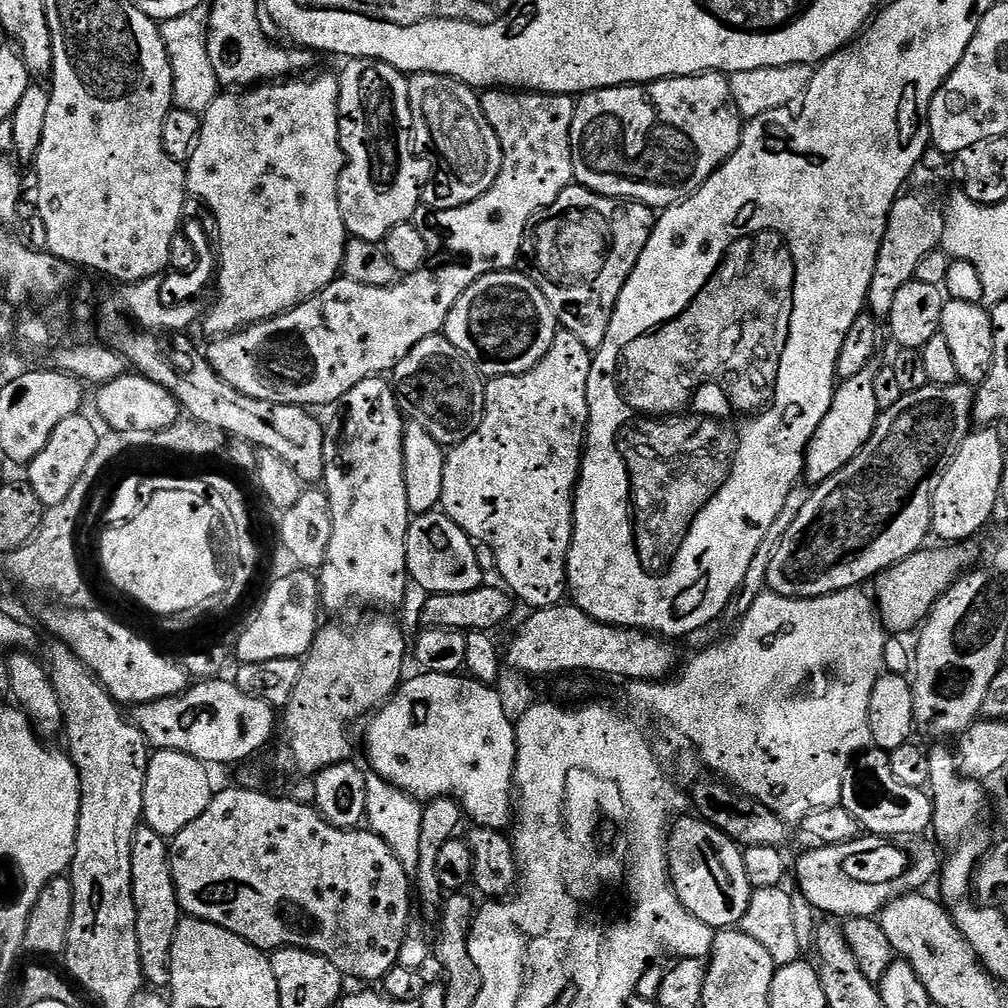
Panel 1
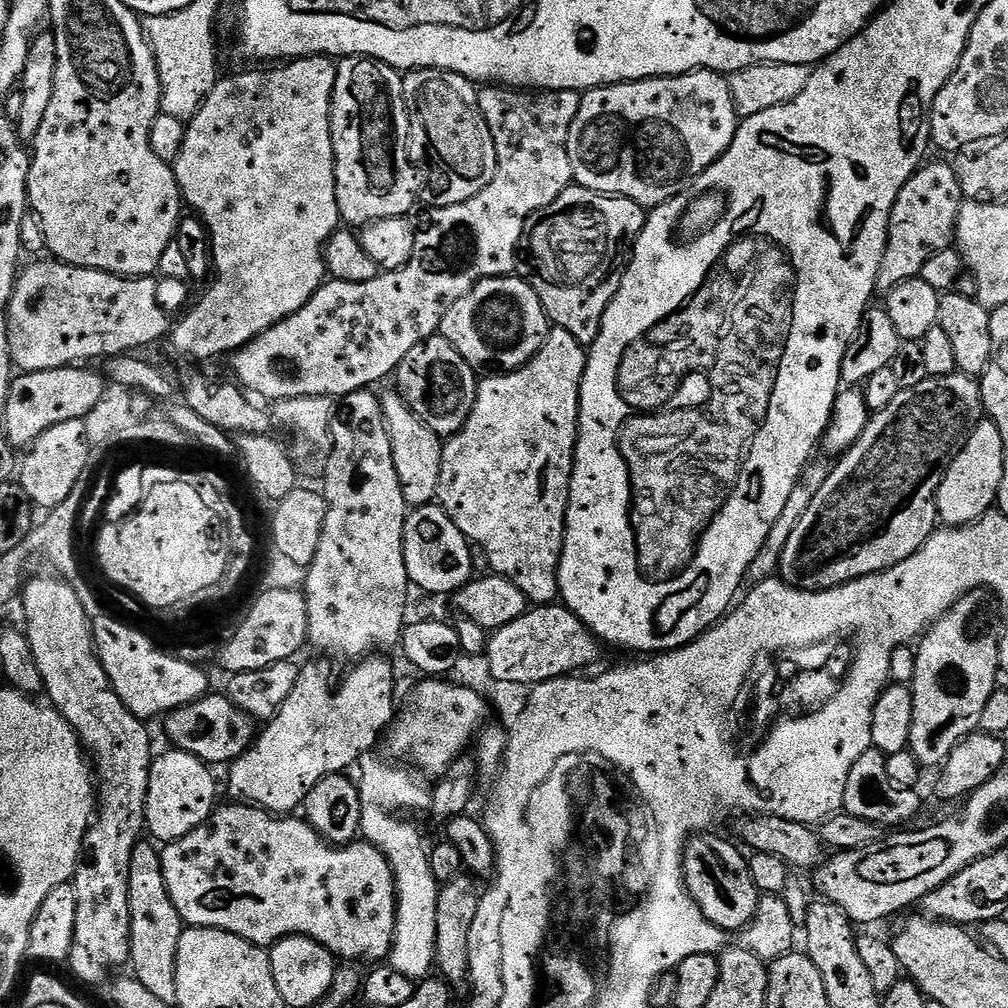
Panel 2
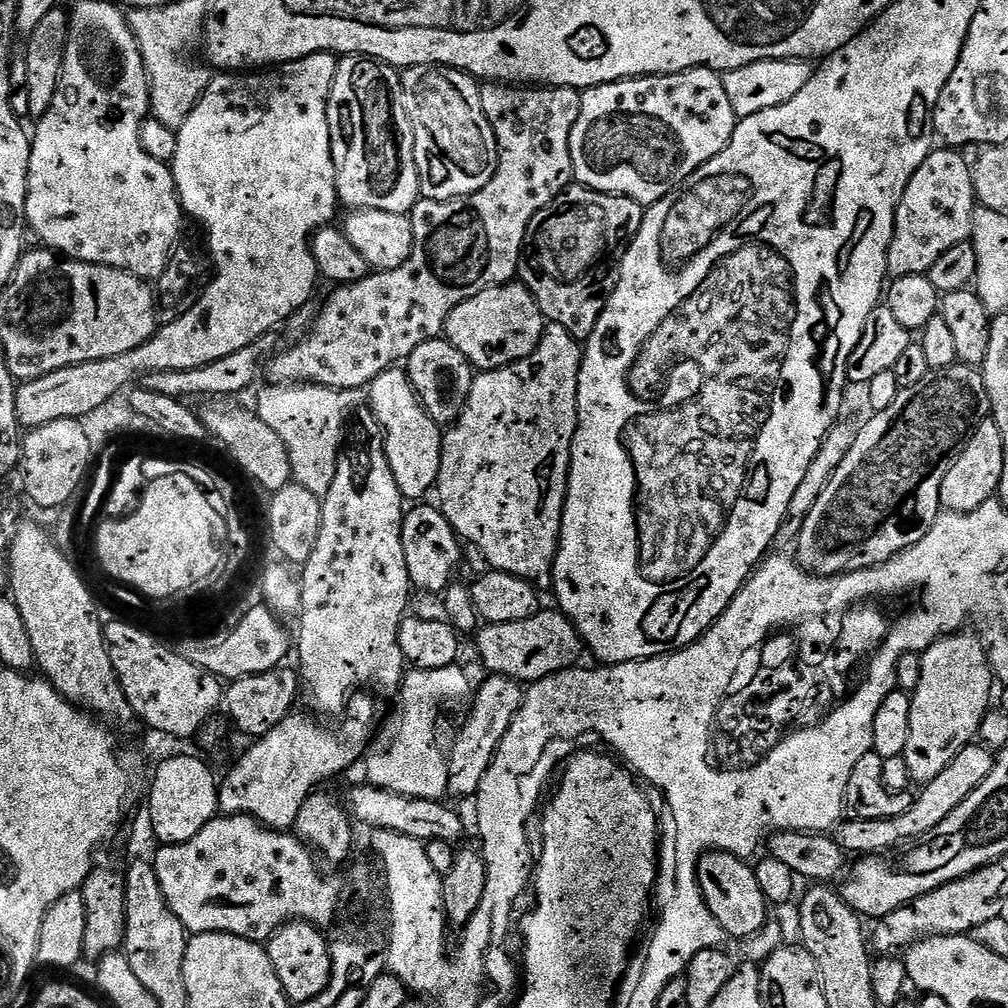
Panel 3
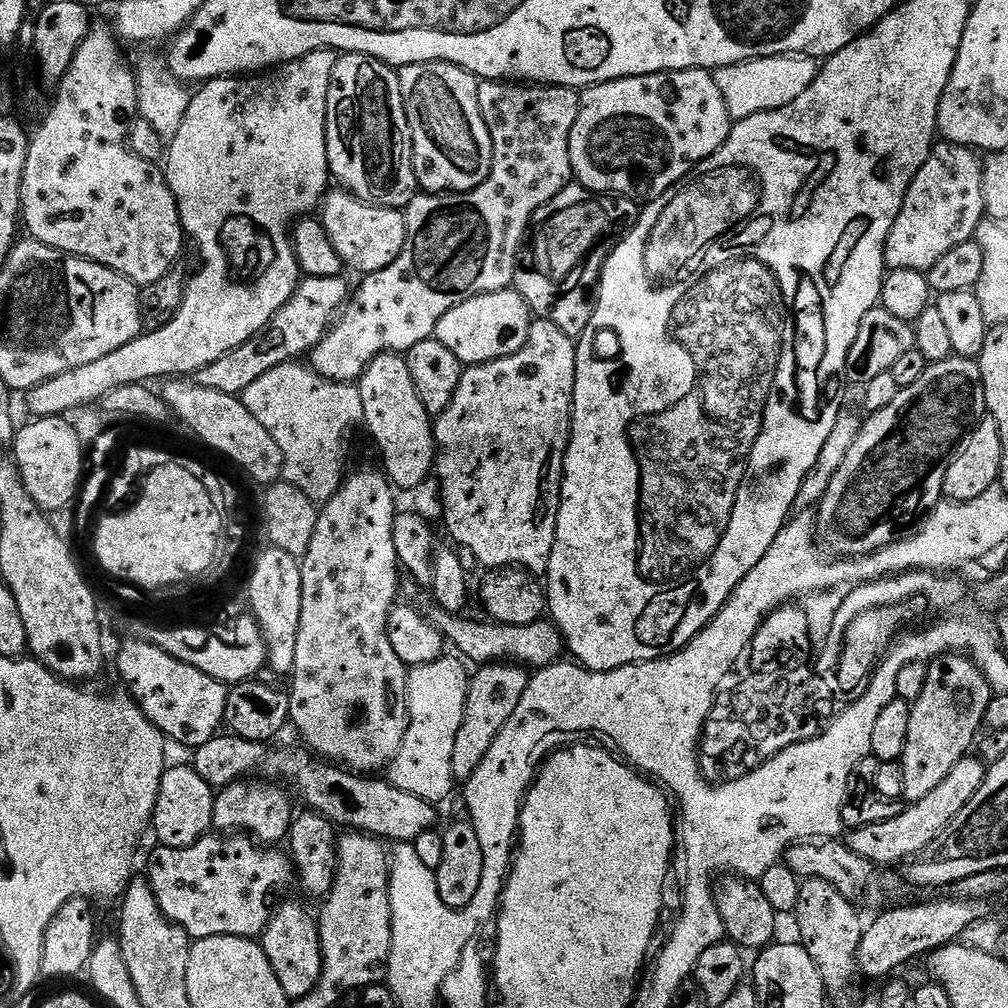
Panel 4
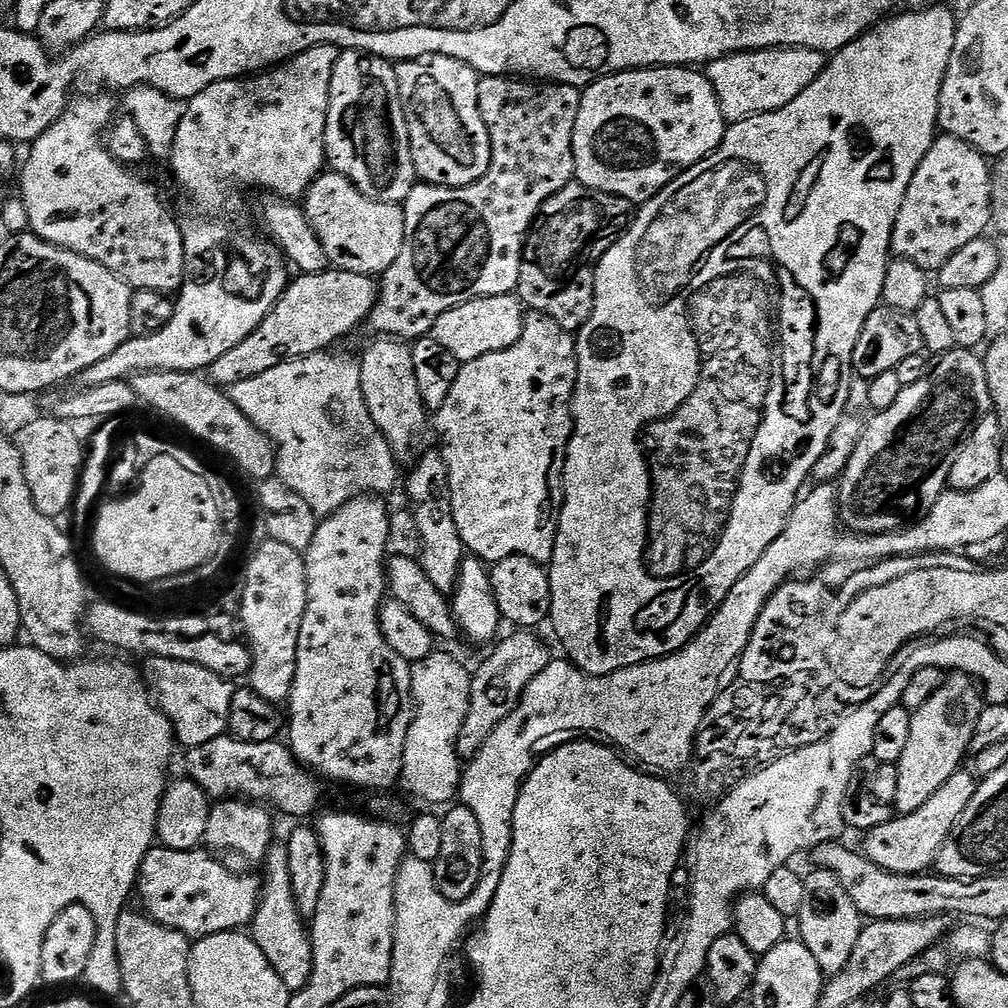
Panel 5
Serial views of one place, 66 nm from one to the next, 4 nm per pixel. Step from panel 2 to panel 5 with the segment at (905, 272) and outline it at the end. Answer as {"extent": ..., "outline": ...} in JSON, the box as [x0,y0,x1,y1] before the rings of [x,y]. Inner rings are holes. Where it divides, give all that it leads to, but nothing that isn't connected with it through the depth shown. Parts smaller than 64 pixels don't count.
{"extent":[891,134,992,274],"outline":[[[940,134],[930,150],[926,150],[926,158],[922,158],[918,170],[914,170],[914,178],[910,178],[910,190],[906,190],[902,210],[898,210],[898,218],[894,222],[891,255],[898,260],[914,262],[914,266],[923,272],[936,274],[961,246],[967,246],[974,242],[974,238],[985,235],[991,224],[992,168],[989,157],[958,138]]]}

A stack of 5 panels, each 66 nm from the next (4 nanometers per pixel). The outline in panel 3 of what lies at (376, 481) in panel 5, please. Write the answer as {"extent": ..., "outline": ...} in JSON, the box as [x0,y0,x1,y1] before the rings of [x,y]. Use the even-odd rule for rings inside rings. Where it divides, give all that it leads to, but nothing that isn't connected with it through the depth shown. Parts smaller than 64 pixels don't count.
{"extent":[254,383,361,498],"outline":[[[273,383],[271,387],[261,390],[254,411],[262,418],[262,422],[266,422],[266,426],[270,426],[270,430],[274,430],[274,434],[278,434],[278,438],[282,438],[286,454],[290,454],[295,484],[322,498],[330,490],[330,482],[334,482],[336,463],[346,440],[344,423],[347,420],[349,423],[354,409],[361,403],[361,393],[356,390],[323,388],[321,384]]]}

